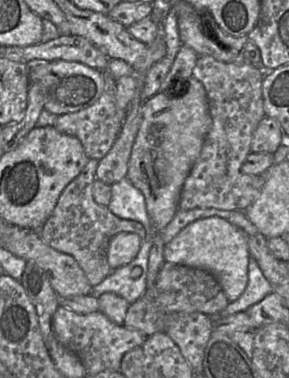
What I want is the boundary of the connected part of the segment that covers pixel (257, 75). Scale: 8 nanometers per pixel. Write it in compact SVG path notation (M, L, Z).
M201 55L197 58L192 76L205 88L212 125L184 182L178 209L245 211L259 197L265 184L265 174L252 175L241 171L242 164L251 153L253 132L265 116L262 95L264 70L247 61L227 63Z

